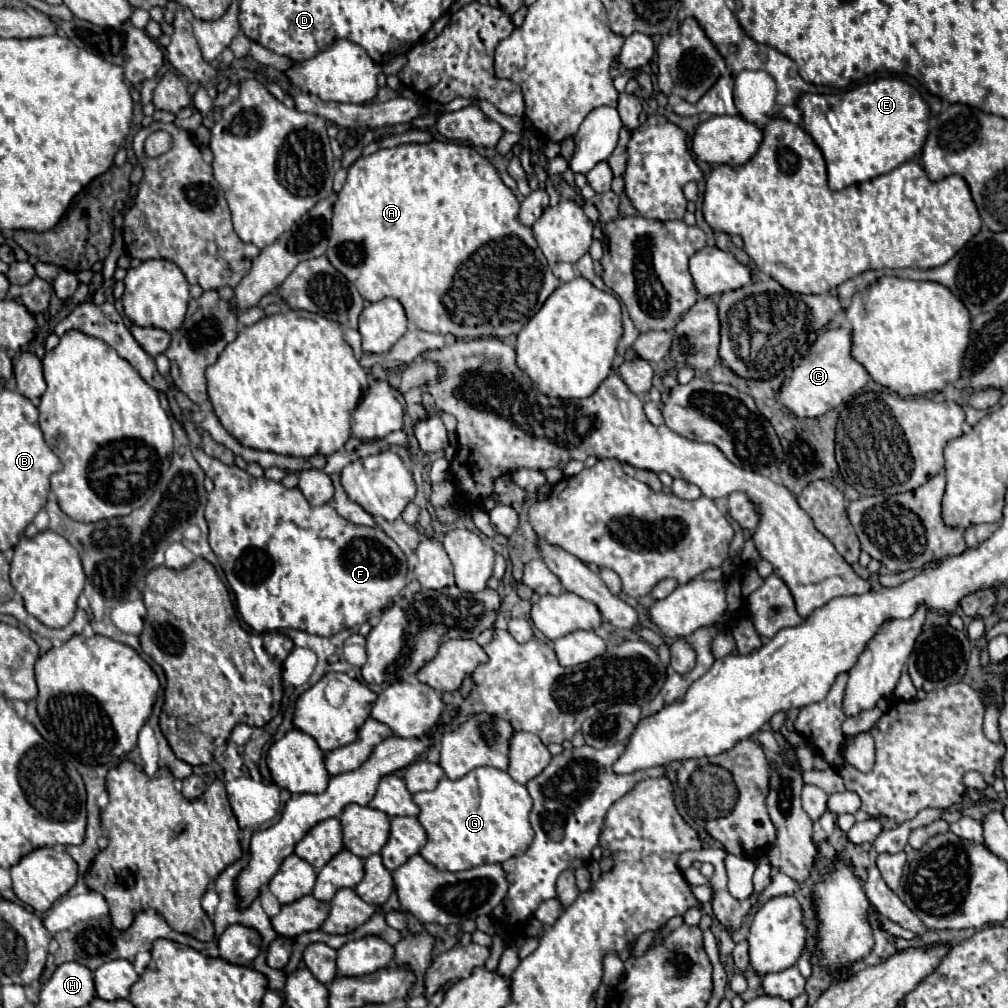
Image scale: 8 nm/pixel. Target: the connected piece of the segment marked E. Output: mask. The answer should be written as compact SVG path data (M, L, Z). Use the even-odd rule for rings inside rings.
M893 77L877 79L843 95L833 95L831 103L825 95L807 93L801 95L799 105L803 109L801 127L813 137L825 157L831 189L873 179L915 159L929 133L929 105L915 87Z

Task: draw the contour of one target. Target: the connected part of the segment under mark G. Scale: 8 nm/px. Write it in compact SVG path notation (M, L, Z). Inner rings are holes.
M479 767L469 771L465 777L451 781L443 777L433 791L421 791L413 795L413 801L419 805L419 823L427 831L427 843L419 855L429 861L435 869L441 871L465 871L483 863L503 863L511 857L517 857L529 849L533 843L533 829L529 825L531 797L525 785L513 781L507 771L493 767Z

